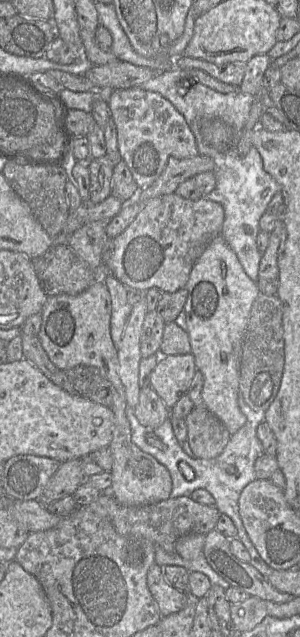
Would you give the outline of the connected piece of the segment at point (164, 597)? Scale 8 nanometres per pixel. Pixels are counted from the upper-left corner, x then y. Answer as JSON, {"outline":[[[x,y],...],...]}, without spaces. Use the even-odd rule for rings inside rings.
{"outline":[[[156,563],[148,570],[147,585],[162,617],[179,612],[188,601],[188,593],[172,587],[164,578],[161,566]]]}

